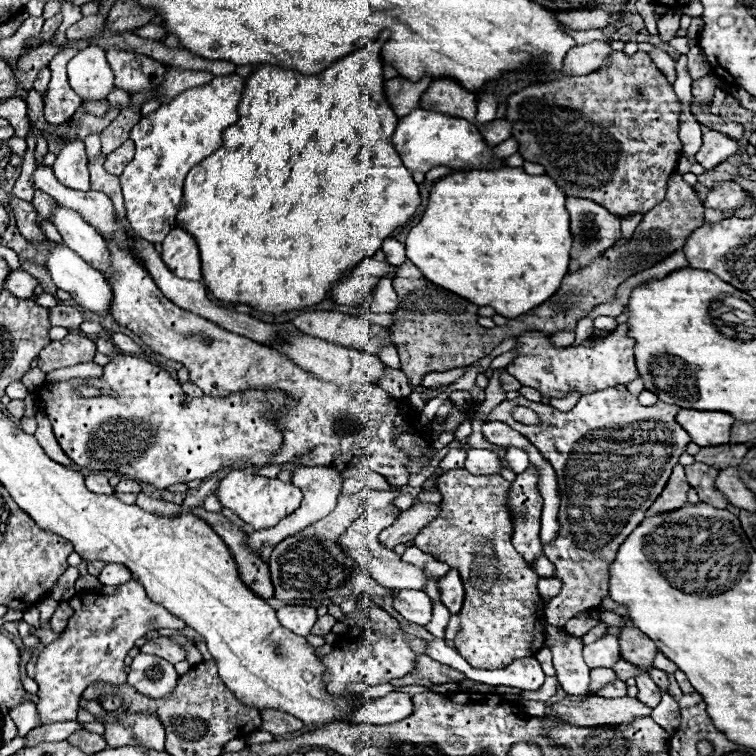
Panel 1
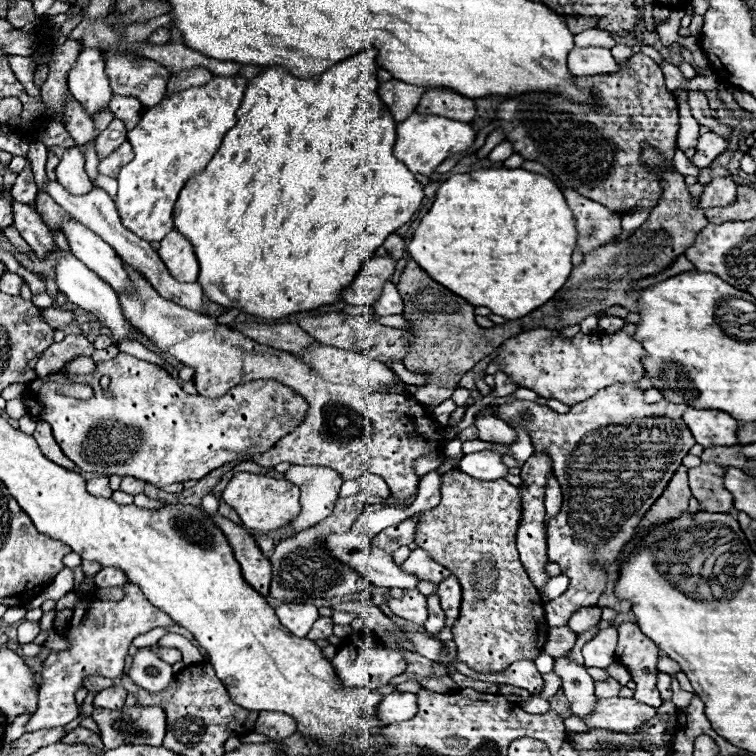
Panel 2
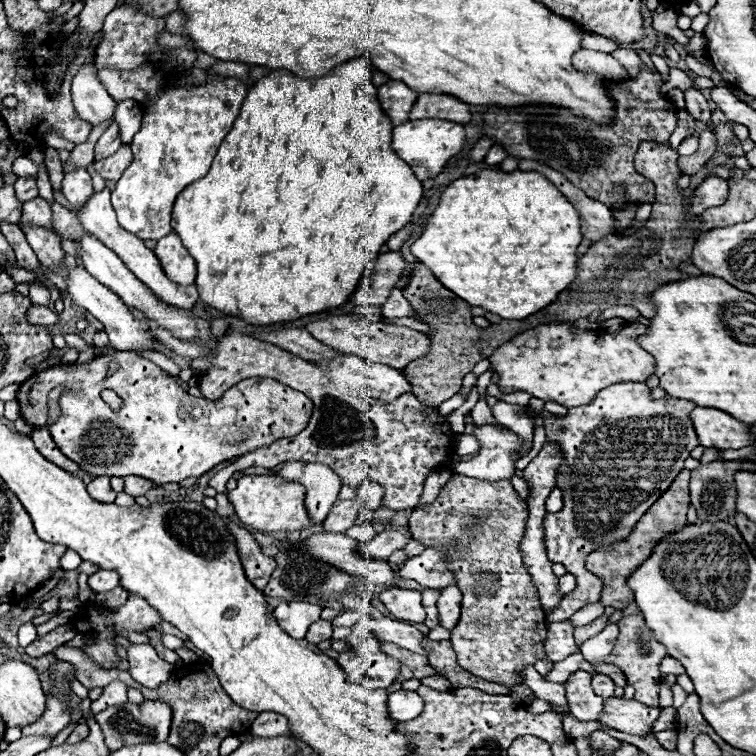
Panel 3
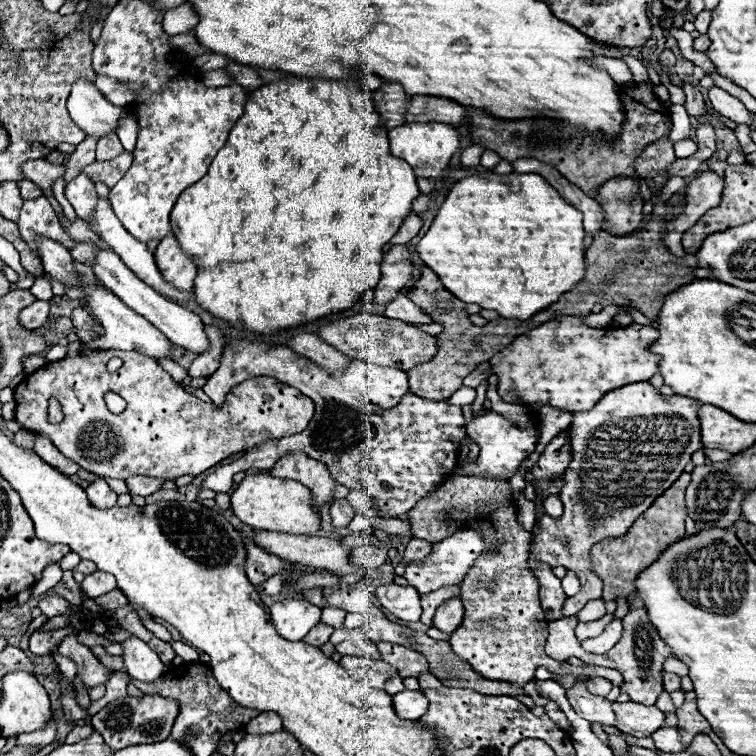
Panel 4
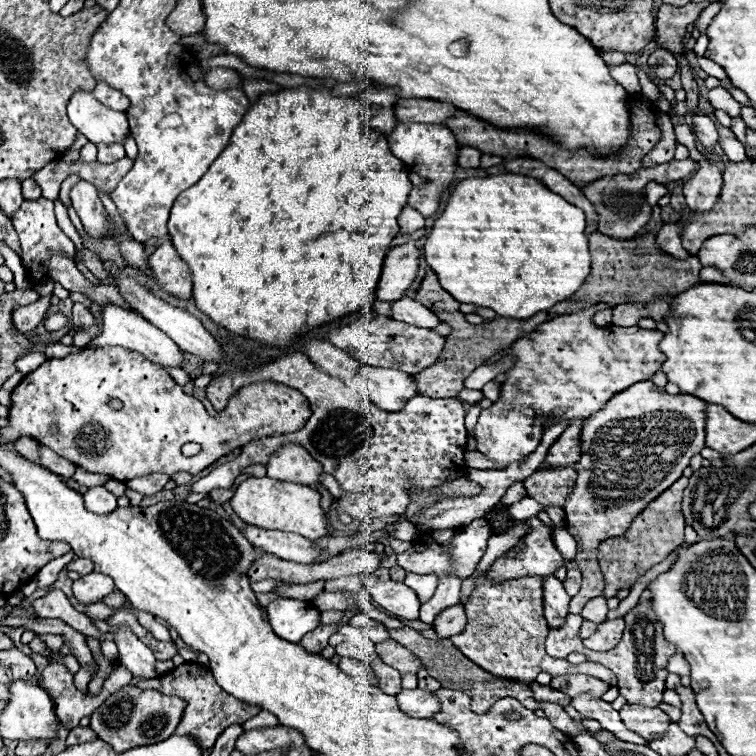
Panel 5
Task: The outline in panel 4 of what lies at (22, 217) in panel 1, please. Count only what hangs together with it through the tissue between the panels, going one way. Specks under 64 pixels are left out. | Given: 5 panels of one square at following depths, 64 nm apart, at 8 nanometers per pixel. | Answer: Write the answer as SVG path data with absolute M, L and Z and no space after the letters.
M38 236L36 246L38 246L38 254L42 258L46 274L64 282L70 288L76 288L76 284L80 284L80 278L72 268L72 258L68 248L62 248L60 242L50 240L46 236Z

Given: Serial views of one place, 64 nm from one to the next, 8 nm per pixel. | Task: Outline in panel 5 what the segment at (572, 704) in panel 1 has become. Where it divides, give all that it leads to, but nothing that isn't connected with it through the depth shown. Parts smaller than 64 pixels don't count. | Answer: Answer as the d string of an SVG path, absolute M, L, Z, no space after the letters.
M626 704L618 712L620 712L620 718L622 718L624 726L628 730L632 730L632 732L638 732L646 740L654 740L660 734L664 734L664 730L670 724L668 714L664 714L658 708L646 708L646 706L636 706L636 704Z

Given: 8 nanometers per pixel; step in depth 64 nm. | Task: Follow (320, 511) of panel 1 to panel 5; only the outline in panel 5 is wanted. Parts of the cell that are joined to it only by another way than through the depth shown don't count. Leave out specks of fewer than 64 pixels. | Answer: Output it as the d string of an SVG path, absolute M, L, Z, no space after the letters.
M288 444L280 448L278 452L272 454L266 468L268 468L268 476L276 480L306 484L314 490L322 486L320 476L324 474L324 470L320 468L320 462L312 460L308 450L304 450L302 446Z

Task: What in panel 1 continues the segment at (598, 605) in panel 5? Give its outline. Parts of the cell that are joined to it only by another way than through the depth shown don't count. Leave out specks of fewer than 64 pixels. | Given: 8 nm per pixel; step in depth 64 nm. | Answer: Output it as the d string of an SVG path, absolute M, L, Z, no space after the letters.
M592 608L592 610L588 610L588 614L584 612L582 616L574 616L574 618L564 626L564 630L570 632L570 634L574 634L574 636L584 636L584 634L586 634L590 628L594 628L598 622L600 622L600 610L598 610L598 608Z

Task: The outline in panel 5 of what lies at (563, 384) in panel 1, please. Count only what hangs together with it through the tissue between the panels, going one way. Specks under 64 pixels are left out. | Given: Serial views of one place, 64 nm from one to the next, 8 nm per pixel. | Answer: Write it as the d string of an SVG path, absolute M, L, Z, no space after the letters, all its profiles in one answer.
M594 308L586 312L574 312L556 316L544 324L540 324L534 332L524 338L518 338L506 352L506 356L514 356L514 364L504 372L504 382L500 390L500 400L492 404L488 410L480 412L480 418L474 426L474 438L478 440L478 450L496 466L508 468L512 462L522 460L540 442L542 430L550 420L576 420L584 416L592 416L600 410L610 396L622 392L624 388L650 380L666 360L666 356L658 350L660 340L664 338L658 330L644 330L640 326L620 328L620 326L604 326L598 328L592 324Z

